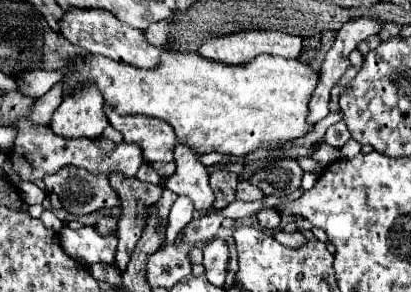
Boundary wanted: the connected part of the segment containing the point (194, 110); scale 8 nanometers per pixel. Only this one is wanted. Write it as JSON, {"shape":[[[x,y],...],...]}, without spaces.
{"shape":[[[162,48],[162,62],[154,70],[138,70],[136,66],[114,62],[104,56],[74,58],[74,62],[66,62],[64,70],[66,72],[60,78],[64,96],[74,92],[78,86],[92,84],[104,96],[106,106],[120,114],[142,114],[166,120],[174,128],[178,142],[190,146],[198,154],[220,152],[242,156],[258,148],[276,148],[312,130],[306,122],[306,114],[310,96],[318,82],[318,74],[300,60],[260,54],[258,58],[252,58],[248,66],[224,66],[222,62],[202,58],[198,52],[178,54],[174,50]]]}

